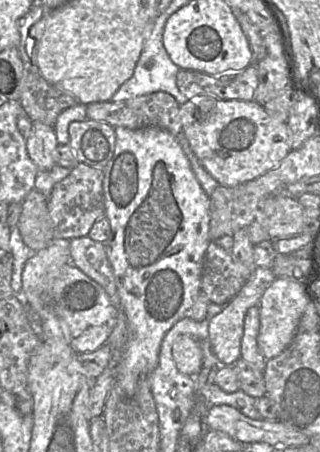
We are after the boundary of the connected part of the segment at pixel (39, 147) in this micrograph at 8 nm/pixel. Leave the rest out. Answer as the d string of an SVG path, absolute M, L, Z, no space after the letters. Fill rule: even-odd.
M34 122L32 131L26 138L26 148L30 159L40 170L49 170L56 165L53 152L58 146L53 128Z

